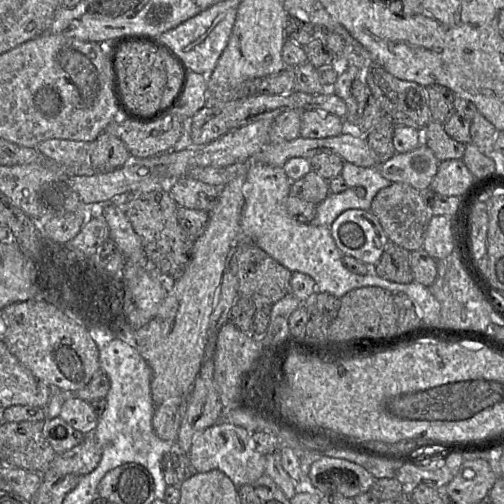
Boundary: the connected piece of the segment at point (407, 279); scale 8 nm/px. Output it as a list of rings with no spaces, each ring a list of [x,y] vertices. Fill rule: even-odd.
[[[388,242],[379,260],[372,267],[372,272],[382,279],[400,284],[412,283],[414,274],[410,266],[410,252],[392,242]]]

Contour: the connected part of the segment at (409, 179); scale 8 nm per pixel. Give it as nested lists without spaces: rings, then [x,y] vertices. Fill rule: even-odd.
[[[421,143],[417,148],[406,153],[395,153],[389,160],[376,168],[391,182],[399,182],[426,192],[437,174],[439,161],[432,150]]]

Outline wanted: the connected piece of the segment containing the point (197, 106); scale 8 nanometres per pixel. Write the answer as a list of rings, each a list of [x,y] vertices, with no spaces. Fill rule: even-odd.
[[[190,71],[184,94],[172,112],[190,121],[191,118],[207,104],[207,75]]]

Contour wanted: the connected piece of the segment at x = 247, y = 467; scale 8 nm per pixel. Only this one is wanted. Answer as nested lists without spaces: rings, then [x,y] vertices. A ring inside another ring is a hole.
[[[220,421],[199,433],[191,445],[189,459],[194,474],[219,470],[237,488],[251,484],[265,474],[266,457],[254,449],[251,433],[227,421]]]

